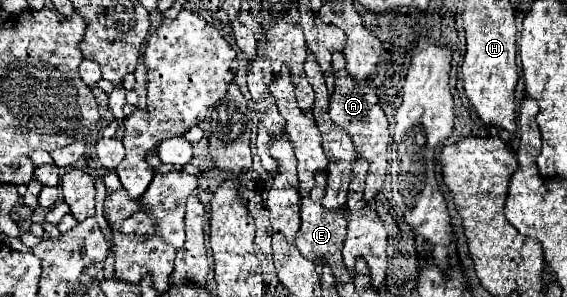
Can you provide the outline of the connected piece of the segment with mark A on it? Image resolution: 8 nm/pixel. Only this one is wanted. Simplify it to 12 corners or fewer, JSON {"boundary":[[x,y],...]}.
{"boundary":[[343,52],[332,55],[332,121],[382,179],[388,119],[366,81],[354,81]]}

